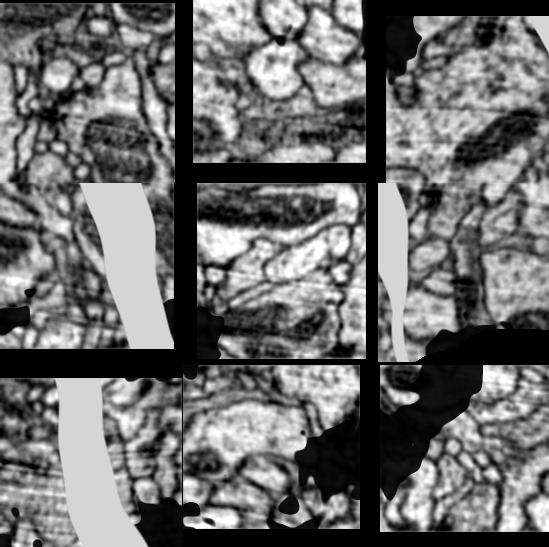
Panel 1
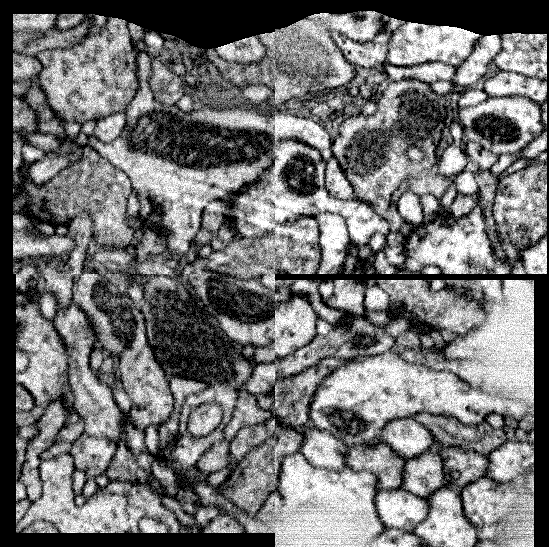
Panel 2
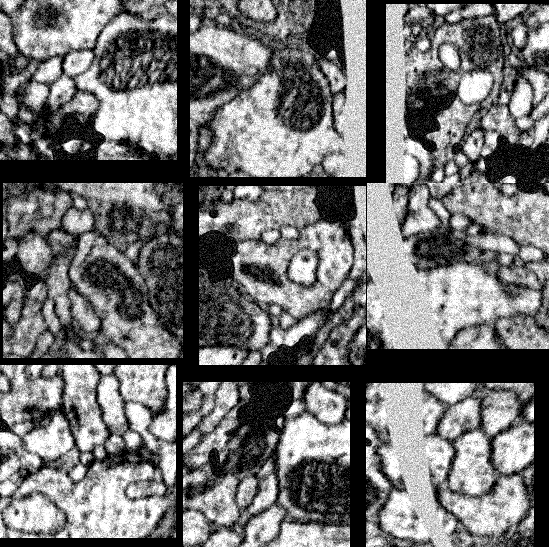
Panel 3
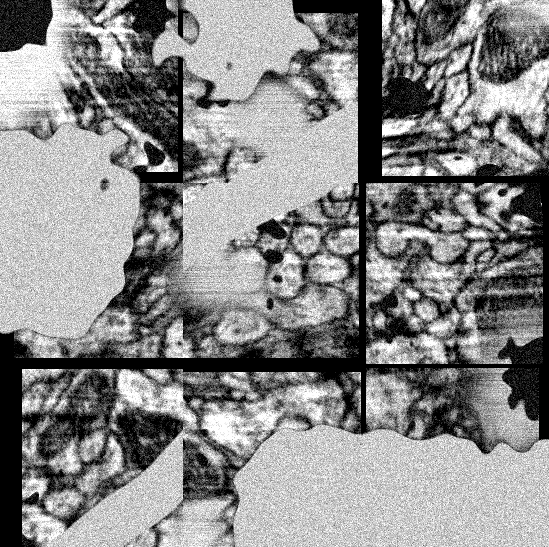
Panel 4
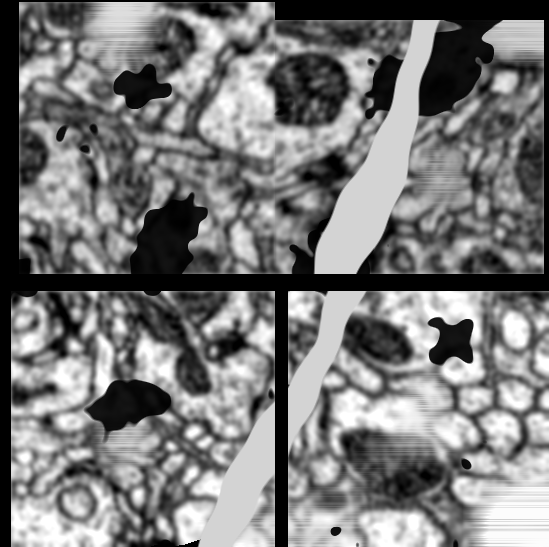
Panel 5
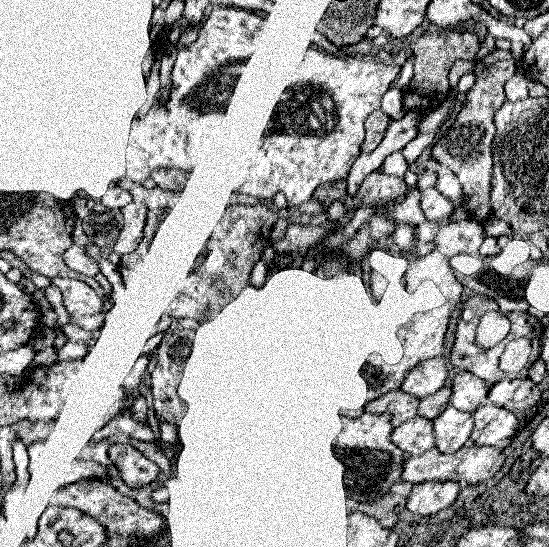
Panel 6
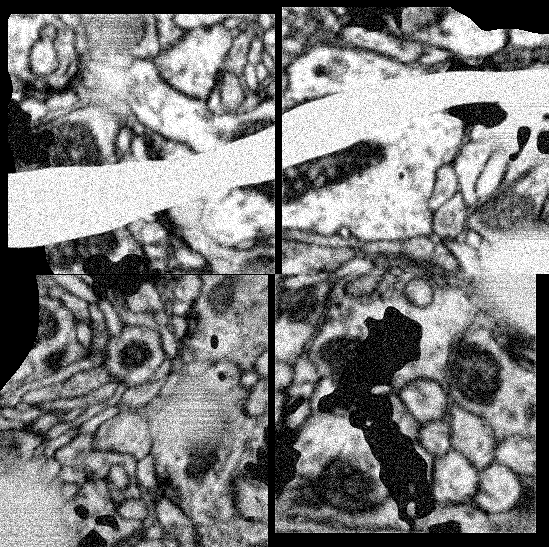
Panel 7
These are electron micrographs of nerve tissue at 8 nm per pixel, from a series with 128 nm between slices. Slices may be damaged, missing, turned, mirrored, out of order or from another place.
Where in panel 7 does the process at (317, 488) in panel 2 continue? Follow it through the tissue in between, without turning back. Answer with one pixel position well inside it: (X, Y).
(348, 454)

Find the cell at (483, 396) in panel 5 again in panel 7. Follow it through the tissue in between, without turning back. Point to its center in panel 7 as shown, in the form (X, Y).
(435, 438)

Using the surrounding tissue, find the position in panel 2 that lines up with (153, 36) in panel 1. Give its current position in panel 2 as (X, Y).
(502, 154)

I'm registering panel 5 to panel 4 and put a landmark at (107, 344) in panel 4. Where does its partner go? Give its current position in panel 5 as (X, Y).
(138, 543)

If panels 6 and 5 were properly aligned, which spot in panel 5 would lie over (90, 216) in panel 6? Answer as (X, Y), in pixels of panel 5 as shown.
(113, 177)

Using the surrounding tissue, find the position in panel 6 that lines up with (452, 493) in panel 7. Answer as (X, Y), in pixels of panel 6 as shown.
(440, 442)

